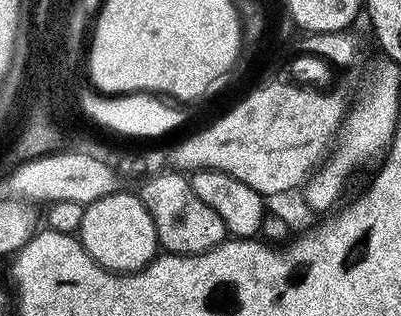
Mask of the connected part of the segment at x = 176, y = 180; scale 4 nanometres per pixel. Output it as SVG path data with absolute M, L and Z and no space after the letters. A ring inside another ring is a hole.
M152 172L142 182L137 196L153 219L160 246L169 253L200 253L224 240L225 229L219 217L197 197L190 180L182 172L159 172Z

